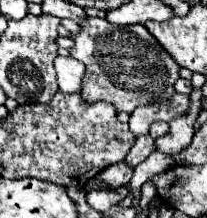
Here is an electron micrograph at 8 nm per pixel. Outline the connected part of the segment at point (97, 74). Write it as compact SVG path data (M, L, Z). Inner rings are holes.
M93 19L81 23L81 33L73 33L75 49L71 55L85 63L87 71L81 83L81 97L87 103L107 101L115 111L131 113L141 105L163 103L175 95L175 81L179 79L179 65L171 55L149 35L145 25L113 27L105 19Z

